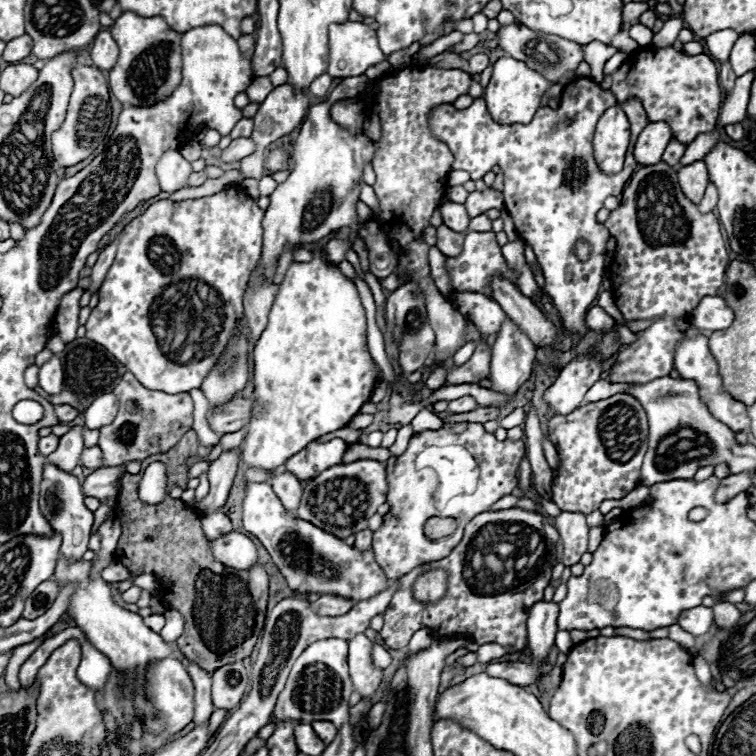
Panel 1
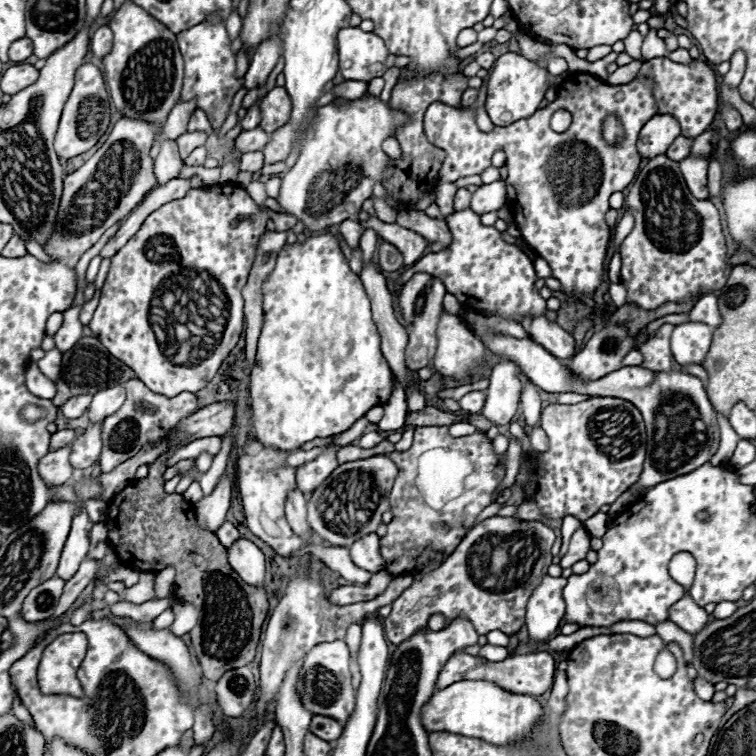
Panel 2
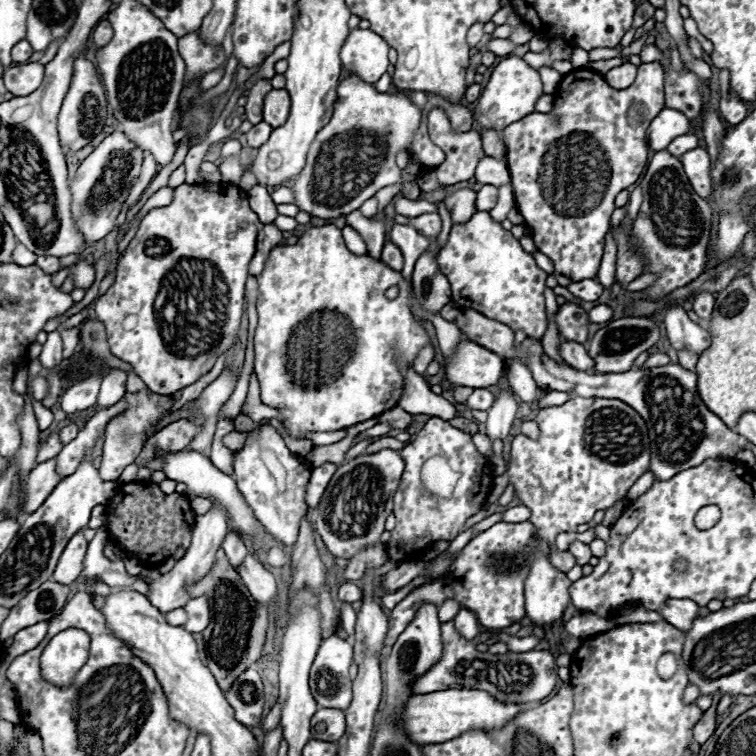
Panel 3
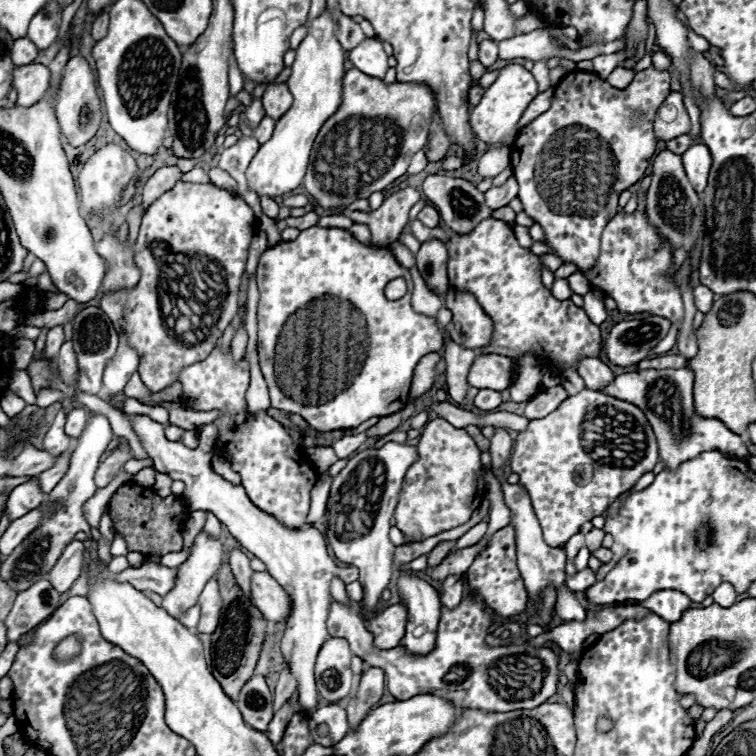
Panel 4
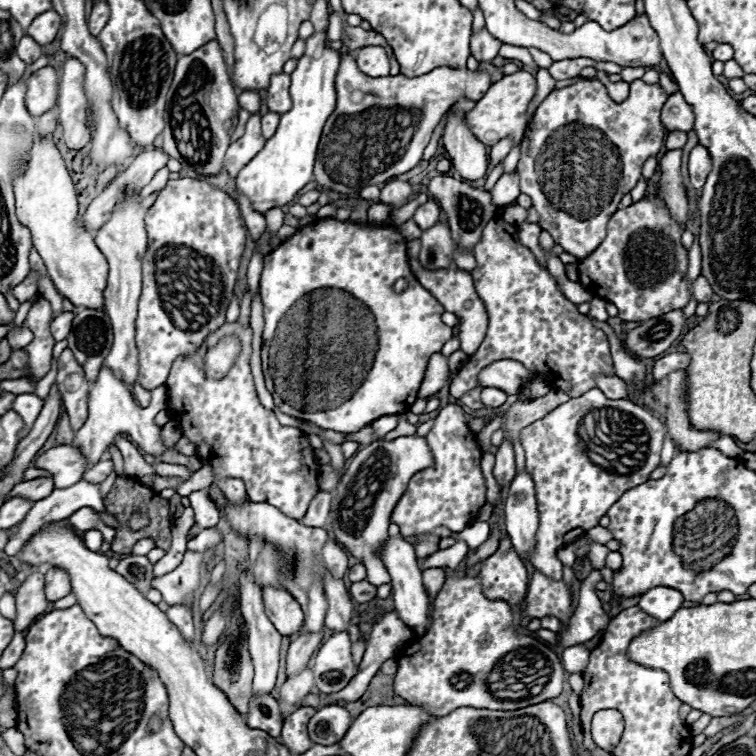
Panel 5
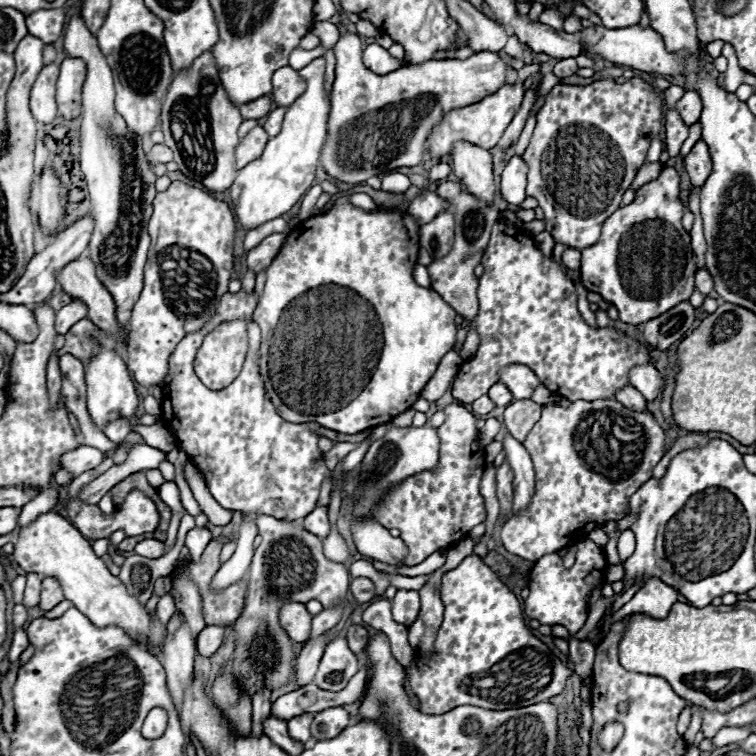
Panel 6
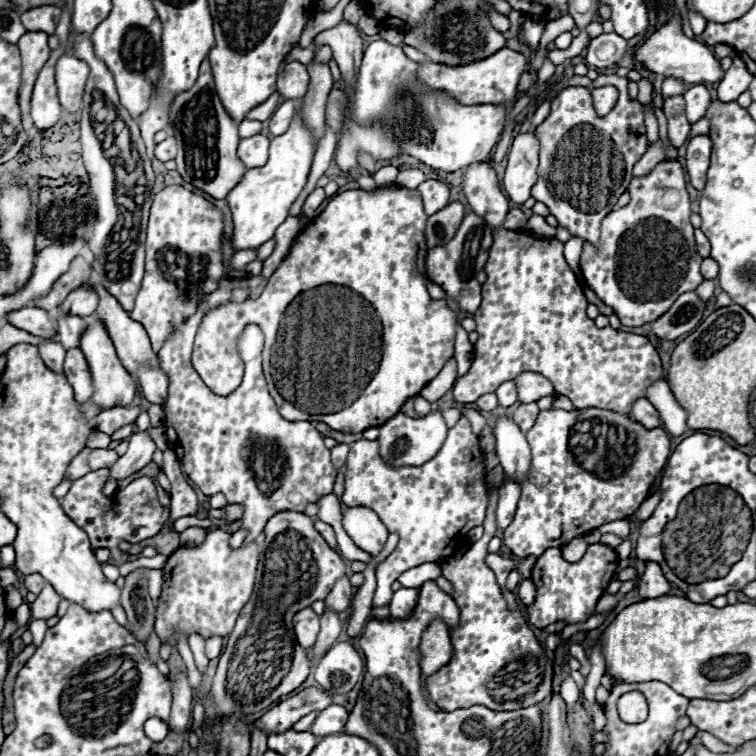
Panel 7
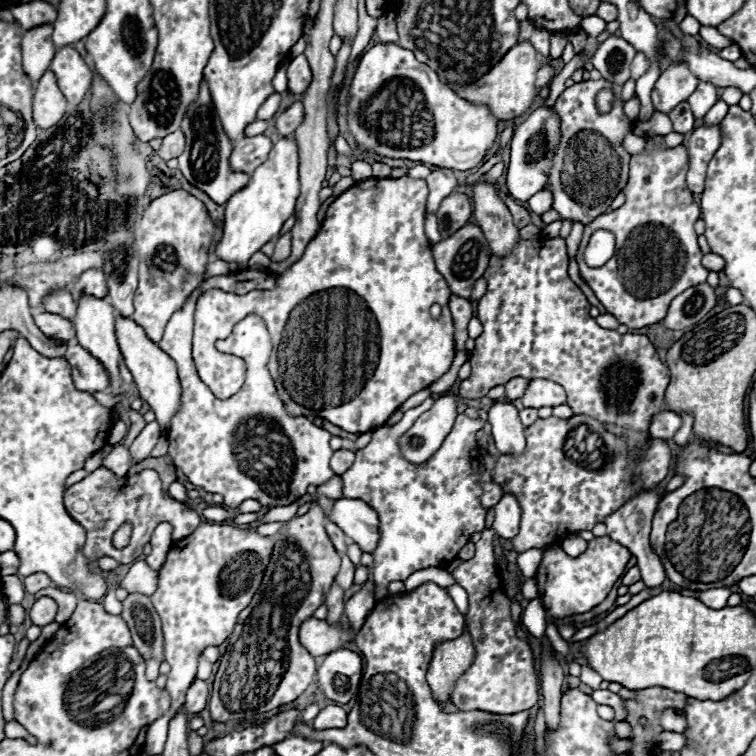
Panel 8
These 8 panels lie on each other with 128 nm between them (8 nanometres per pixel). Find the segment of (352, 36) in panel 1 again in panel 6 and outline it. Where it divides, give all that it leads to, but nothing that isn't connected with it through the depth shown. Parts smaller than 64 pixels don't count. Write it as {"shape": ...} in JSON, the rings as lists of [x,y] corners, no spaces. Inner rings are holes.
{"shape":[[[370,44],[364,50],[364,66],[368,70],[372,70],[374,74],[390,74],[392,70],[396,70],[402,62],[394,56],[390,56],[390,52],[386,48],[382,48],[380,44]]]}

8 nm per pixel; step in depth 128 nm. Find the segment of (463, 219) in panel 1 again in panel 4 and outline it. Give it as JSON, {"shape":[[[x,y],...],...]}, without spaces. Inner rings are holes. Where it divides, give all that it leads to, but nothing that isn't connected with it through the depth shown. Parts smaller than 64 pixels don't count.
{"shape":[[[486,218],[466,236],[452,236],[448,246],[448,278],[450,284],[460,290],[470,290],[482,304],[484,312],[494,320],[494,332],[488,346],[480,348],[480,354],[504,354],[508,358],[520,358],[530,354],[546,364],[550,370],[564,372],[568,368],[576,370],[582,358],[600,358],[602,354],[602,334],[596,324],[590,322],[586,312],[572,302],[556,300],[550,290],[540,280],[540,258],[528,248],[518,244],[514,230],[496,218]]]}

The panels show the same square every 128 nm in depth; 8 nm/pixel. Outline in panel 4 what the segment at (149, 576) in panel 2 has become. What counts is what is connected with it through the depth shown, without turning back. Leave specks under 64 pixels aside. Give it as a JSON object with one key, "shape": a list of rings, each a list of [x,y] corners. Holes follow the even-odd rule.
{"shape":[[[200,532],[194,540],[190,558],[182,566],[178,566],[176,586],[172,588],[172,592],[162,596],[162,608],[174,618],[190,610],[198,602],[198,596],[206,582],[218,572],[222,564],[222,554],[222,540],[214,540]]]}

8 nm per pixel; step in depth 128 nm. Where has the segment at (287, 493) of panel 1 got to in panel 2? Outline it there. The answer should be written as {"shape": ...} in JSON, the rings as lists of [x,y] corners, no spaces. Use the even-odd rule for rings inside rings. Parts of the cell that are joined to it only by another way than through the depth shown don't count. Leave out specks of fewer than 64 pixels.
{"shape":[[[292,490],[286,502],[286,518],[292,530],[310,542],[310,524],[306,520],[306,496],[300,490]]]}

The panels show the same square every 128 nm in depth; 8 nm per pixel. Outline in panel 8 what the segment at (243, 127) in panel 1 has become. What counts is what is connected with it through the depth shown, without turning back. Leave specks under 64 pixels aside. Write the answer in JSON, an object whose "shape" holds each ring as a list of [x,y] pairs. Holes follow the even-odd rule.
{"shape":[[[264,134],[242,138],[234,142],[234,150],[230,154],[230,168],[234,172],[252,174],[264,162],[264,158],[268,158],[270,150],[272,150],[272,142]]]}

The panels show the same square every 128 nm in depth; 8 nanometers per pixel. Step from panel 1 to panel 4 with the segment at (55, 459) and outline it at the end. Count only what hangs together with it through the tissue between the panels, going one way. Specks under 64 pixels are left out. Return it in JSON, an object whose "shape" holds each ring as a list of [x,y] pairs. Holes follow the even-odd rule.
{"shape":[[[28,480],[20,486],[16,486],[10,492],[8,504],[6,504],[6,512],[10,520],[16,520],[20,516],[24,516],[28,510],[32,510],[32,506],[40,506],[40,502],[44,502],[44,494],[40,492],[36,480]]]}

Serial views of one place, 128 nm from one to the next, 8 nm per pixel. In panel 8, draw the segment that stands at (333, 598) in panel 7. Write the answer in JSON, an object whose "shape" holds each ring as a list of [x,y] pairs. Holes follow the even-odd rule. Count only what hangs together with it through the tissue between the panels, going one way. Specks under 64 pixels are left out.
{"shape":[[[344,556],[344,558],[342,558],[342,568],[340,568],[338,576],[336,576],[336,582],[338,582],[344,590],[348,590],[348,588],[354,584],[354,570],[356,570],[356,566],[350,562],[348,556]]]}

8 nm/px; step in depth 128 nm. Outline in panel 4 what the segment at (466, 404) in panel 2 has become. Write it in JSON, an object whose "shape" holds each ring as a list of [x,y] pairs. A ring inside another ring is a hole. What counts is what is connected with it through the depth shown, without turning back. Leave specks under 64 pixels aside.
{"shape":[[[488,388],[480,390],[478,396],[474,398],[474,406],[480,408],[480,410],[486,410],[486,412],[498,408],[500,404],[502,404],[502,394],[496,392],[496,390],[488,390]]]}

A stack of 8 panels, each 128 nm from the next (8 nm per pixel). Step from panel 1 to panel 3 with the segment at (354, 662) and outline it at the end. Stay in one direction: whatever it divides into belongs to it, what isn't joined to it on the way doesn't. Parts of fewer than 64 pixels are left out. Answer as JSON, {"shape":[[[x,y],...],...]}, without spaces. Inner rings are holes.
{"shape":[[[342,602],[342,606],[340,606],[340,620],[342,620],[342,626],[344,626],[344,630],[348,632],[348,636],[350,636],[350,642],[352,642],[352,636],[354,636],[354,624],[356,624],[356,610],[354,610],[354,606],[352,604],[348,604],[348,602]]]}

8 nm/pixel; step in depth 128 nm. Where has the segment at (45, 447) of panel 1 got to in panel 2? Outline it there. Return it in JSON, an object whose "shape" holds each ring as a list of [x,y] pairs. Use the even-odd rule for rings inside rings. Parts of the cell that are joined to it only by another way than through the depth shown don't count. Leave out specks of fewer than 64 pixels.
{"shape":[[[58,430],[58,432],[54,432],[52,438],[50,438],[50,450],[64,448],[64,446],[70,444],[74,438],[76,438],[74,430]]]}

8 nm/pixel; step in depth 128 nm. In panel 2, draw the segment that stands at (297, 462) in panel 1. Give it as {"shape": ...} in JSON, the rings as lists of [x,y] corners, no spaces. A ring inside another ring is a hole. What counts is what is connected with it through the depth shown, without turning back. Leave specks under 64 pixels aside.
{"shape":[[[330,446],[316,460],[306,462],[304,466],[296,468],[296,484],[302,494],[310,496],[328,478],[328,474],[332,474],[332,470],[338,466],[336,450],[338,450],[338,446]]]}

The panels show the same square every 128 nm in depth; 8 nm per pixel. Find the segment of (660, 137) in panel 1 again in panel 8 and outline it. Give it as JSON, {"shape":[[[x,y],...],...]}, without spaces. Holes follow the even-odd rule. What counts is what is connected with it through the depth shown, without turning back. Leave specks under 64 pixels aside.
{"shape":[[[700,82],[696,92],[688,98],[688,104],[694,112],[694,118],[704,118],[704,114],[716,104],[716,100],[718,100],[716,86],[710,82]]]}

